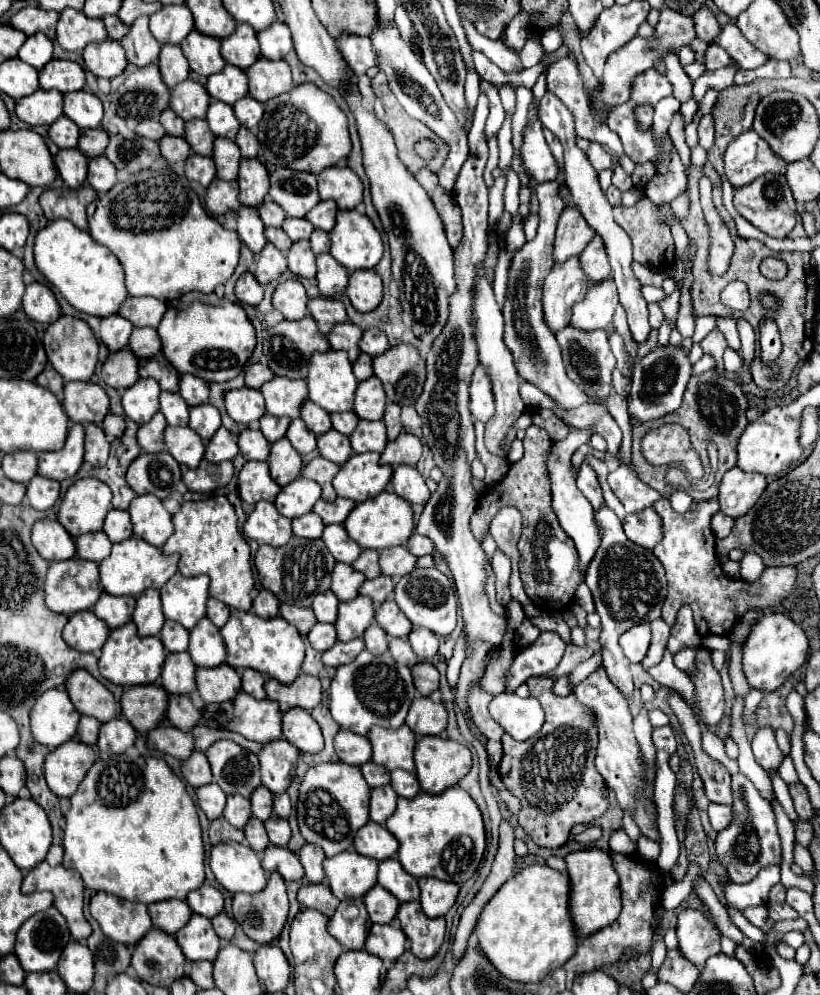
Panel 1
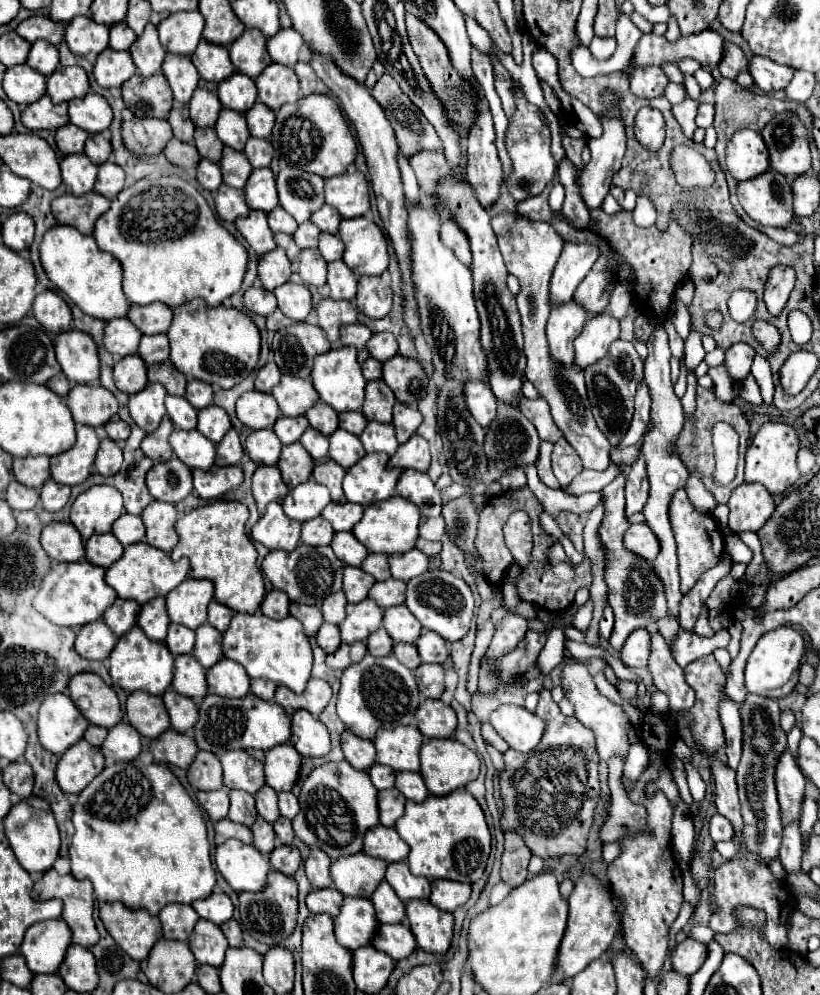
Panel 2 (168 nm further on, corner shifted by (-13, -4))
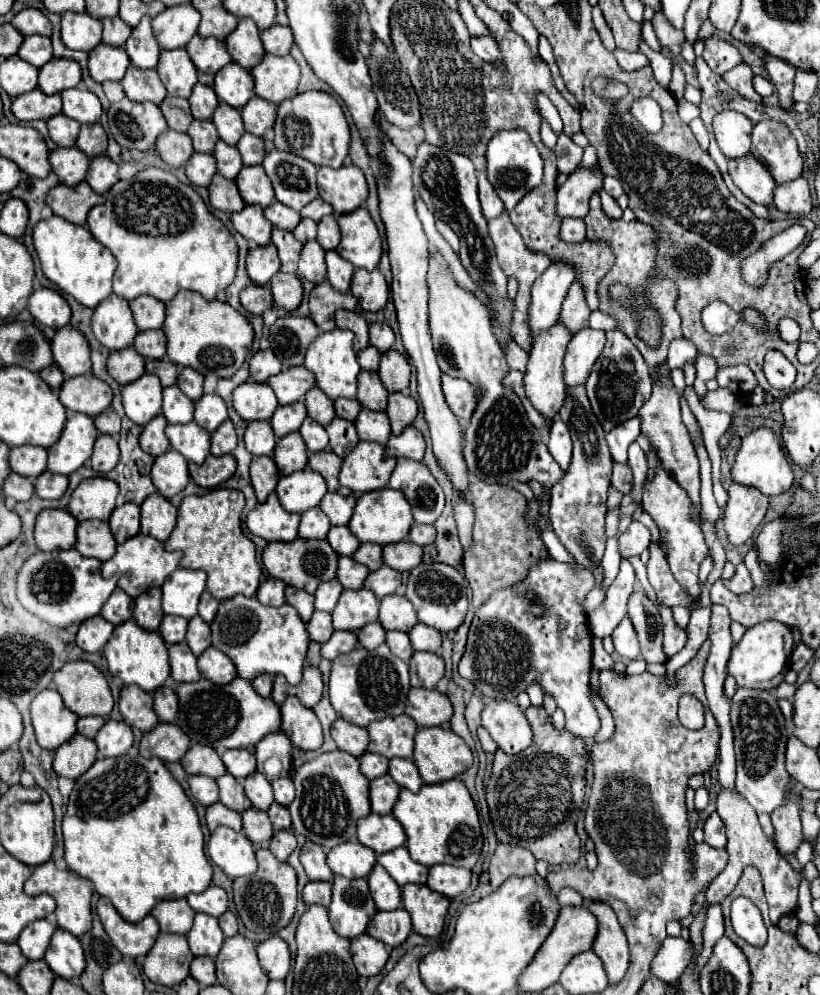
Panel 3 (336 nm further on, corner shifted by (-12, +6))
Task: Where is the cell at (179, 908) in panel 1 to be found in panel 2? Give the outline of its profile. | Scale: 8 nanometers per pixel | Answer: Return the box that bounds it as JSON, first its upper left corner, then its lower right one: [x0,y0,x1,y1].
[159,903,199,941]

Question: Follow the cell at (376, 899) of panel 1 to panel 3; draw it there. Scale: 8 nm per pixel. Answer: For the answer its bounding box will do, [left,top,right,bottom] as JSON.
[368,865,402,911]

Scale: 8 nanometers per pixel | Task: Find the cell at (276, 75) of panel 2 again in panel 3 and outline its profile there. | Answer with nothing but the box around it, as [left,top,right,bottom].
[252,55,300,105]

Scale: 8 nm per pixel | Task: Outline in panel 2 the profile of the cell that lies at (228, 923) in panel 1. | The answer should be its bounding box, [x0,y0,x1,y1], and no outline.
[221,919,243,947]

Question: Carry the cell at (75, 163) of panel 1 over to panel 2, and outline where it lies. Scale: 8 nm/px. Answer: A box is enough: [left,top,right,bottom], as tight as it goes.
[61,153,97,195]

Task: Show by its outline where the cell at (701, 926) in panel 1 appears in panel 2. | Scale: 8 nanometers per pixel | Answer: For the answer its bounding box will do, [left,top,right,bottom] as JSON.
[671,939,707,977]

